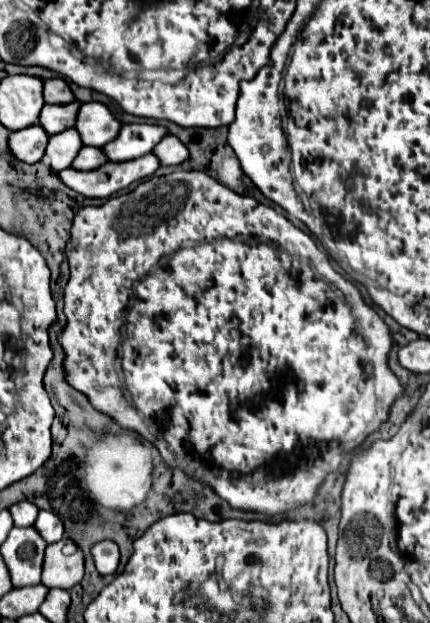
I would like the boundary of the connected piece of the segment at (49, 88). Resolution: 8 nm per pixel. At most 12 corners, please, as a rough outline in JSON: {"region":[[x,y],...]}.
{"region":[[61,78],[45,80],[45,104],[69,104],[75,96]]}

